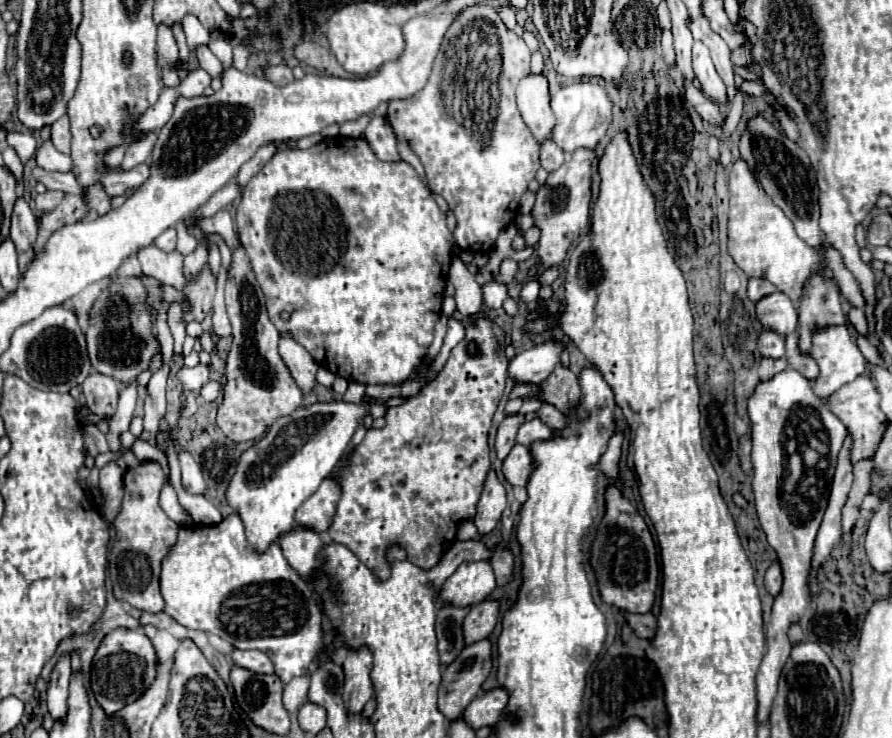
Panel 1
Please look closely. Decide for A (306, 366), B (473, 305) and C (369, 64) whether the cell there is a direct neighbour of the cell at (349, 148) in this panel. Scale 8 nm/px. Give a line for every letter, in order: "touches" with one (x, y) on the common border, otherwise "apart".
A: touches (303, 347)
B: touches (448, 269)
C: apart

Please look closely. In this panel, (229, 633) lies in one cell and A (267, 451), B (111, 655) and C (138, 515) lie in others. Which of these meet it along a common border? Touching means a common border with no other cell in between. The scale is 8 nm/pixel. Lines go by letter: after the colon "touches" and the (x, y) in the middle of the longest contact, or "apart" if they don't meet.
A: touches (248, 539)
B: apart
C: touches (160, 569)

